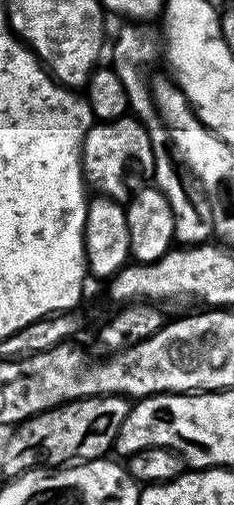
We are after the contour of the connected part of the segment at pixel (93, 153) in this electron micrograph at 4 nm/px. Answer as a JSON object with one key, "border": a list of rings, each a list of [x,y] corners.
{"border":[[[131,114],[118,116],[115,120],[92,123],[83,139],[83,175],[92,193],[109,200],[126,201],[133,190],[138,190],[152,179],[155,170],[155,153],[151,139],[142,120]]]}

